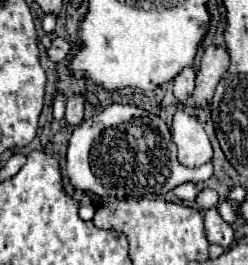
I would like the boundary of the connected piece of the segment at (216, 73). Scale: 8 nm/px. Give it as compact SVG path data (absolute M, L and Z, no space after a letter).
M218 45L206 47L200 61L200 69L196 73L196 89L192 95L196 107L206 107L212 101L216 85L228 71L228 67L230 67L230 55L224 47Z

